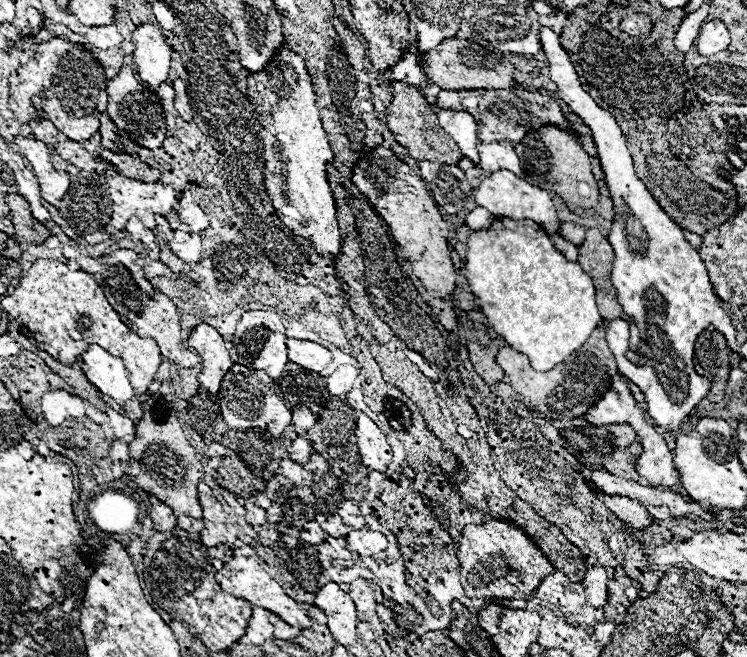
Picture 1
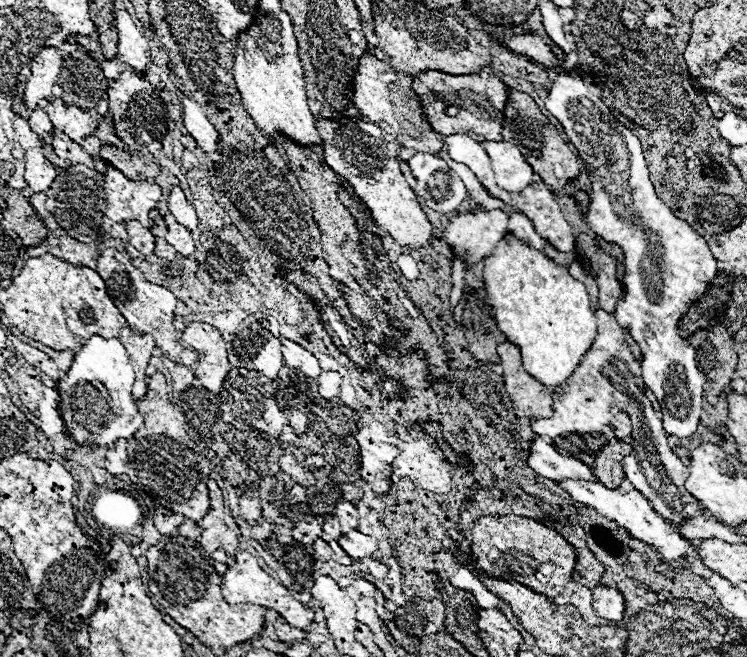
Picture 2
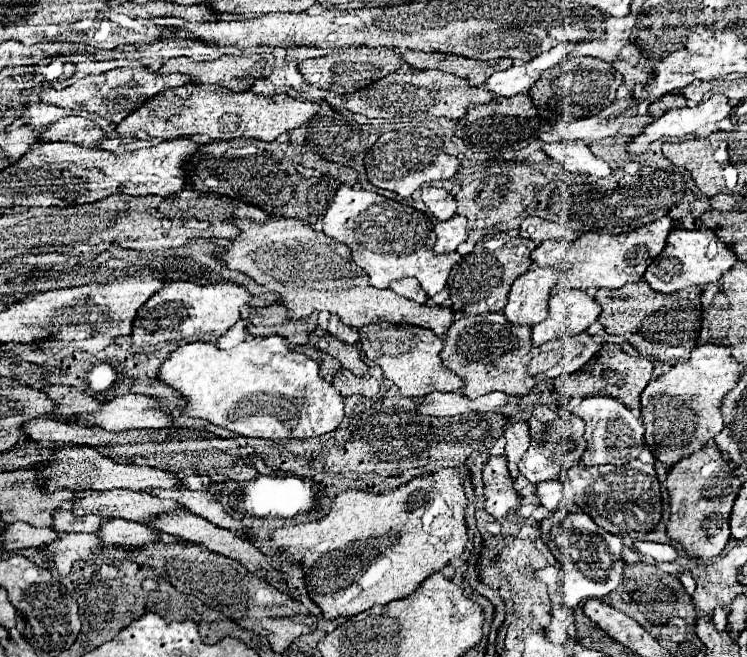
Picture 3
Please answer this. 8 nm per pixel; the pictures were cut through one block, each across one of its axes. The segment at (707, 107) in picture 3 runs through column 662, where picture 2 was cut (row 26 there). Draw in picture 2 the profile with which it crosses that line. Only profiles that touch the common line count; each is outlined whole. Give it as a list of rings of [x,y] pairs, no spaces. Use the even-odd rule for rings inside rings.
[[[126,10],[114,12],[114,24],[118,30],[118,54],[122,56],[122,62],[134,70],[144,70],[150,64],[152,54],[142,28]]]

